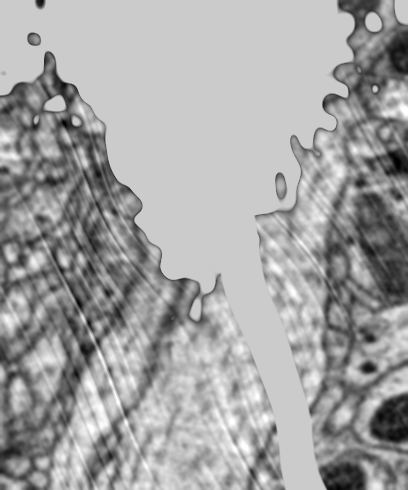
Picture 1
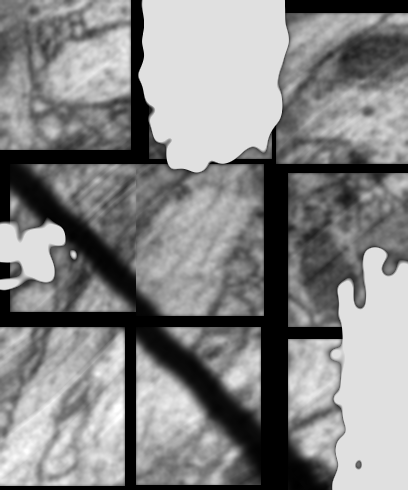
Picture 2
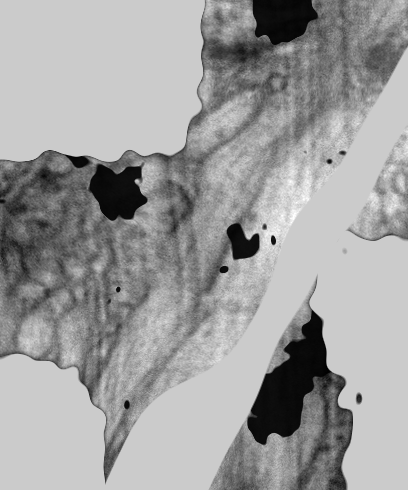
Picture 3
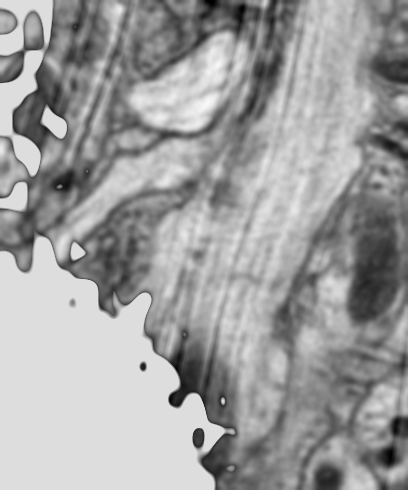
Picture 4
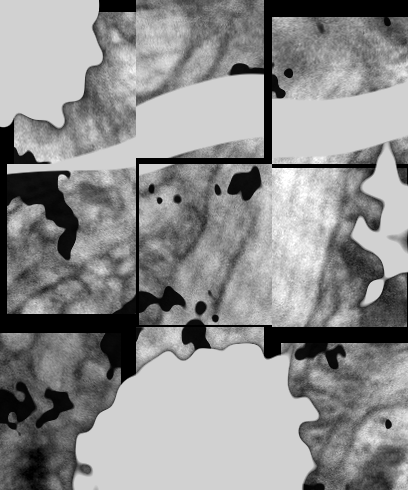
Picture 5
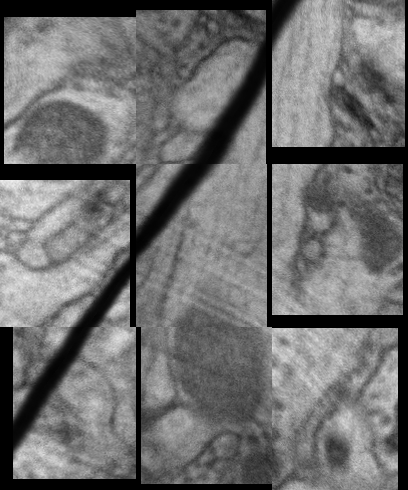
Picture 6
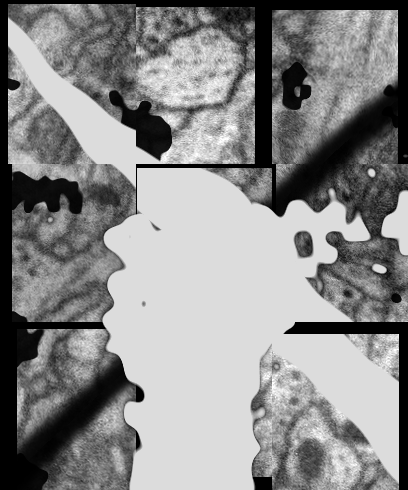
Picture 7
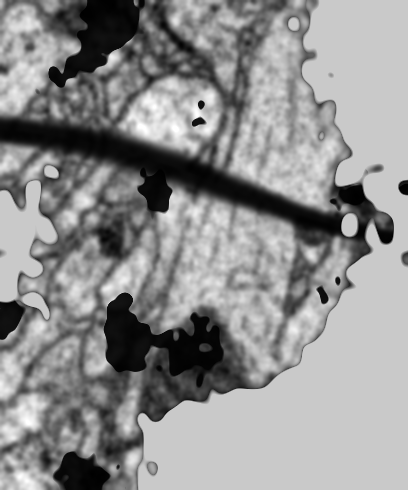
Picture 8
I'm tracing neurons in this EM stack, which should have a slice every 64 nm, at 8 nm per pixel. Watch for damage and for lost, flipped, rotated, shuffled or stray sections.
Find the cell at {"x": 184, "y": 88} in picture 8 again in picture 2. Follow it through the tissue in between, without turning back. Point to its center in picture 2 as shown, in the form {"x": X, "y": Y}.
{"x": 114, "y": 65}

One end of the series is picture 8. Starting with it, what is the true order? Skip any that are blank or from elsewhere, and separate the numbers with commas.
8, 6, 4, 7, 5, 3, 1, 2

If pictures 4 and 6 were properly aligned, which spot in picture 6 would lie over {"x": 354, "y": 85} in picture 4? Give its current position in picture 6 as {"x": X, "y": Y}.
{"x": 321, "y": 8}

